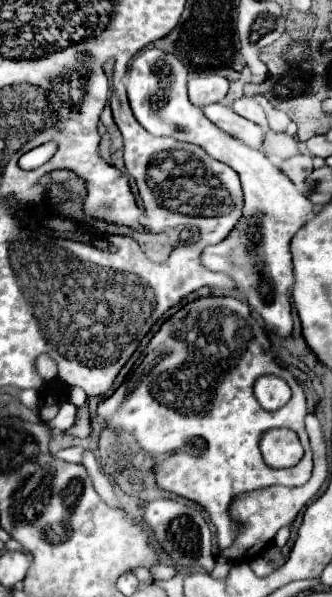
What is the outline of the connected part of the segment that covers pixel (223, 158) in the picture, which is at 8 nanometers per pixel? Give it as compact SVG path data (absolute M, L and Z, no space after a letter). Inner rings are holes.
M144 48L134 56L128 72L130 108L134 118L150 134L170 136L196 144L204 148L212 158L228 164L238 172L244 192L242 218L220 244L206 246L202 250L202 266L212 272L228 274L248 306L264 318L266 328L274 330L278 336L288 336L292 332L292 306L288 290L294 286L290 240L312 218L312 202L302 192L298 192L288 176L276 168L260 150L254 150L242 140L228 136L224 130L214 128L204 112L190 104L186 94L186 78L188 70L178 58L158 48ZM160 92L166 96L162 100L152 100L152 96Z

